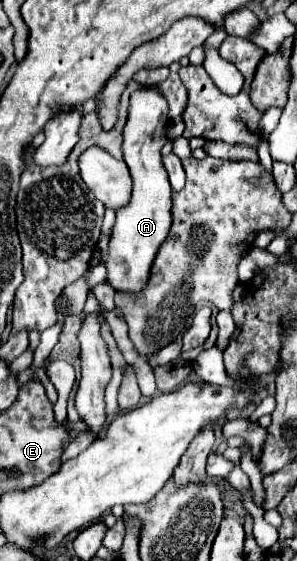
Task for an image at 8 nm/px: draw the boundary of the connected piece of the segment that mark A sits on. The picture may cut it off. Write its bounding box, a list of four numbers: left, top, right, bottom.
[105,89,173,295]

